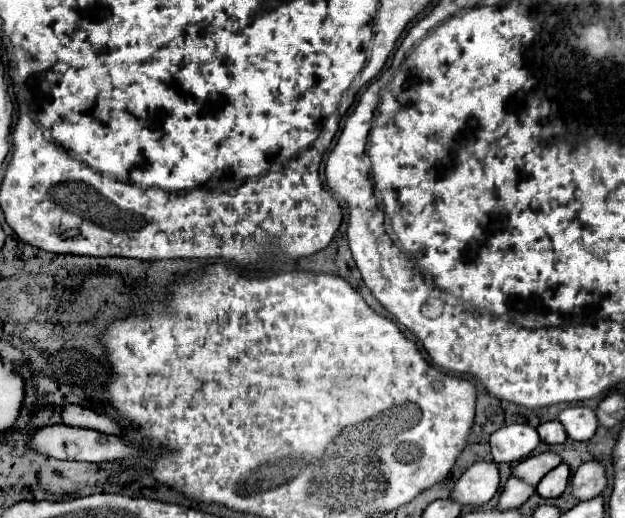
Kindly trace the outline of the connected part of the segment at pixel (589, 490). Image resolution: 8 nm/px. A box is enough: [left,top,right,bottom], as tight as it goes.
[572,460,606,500]

